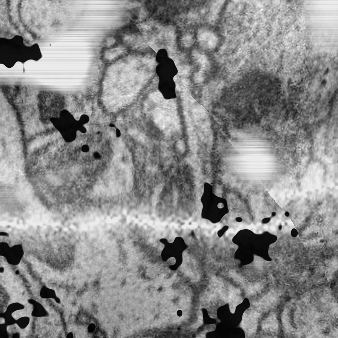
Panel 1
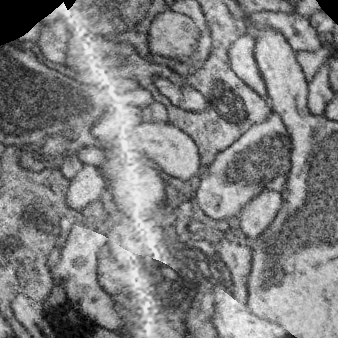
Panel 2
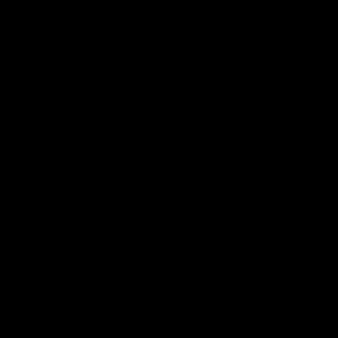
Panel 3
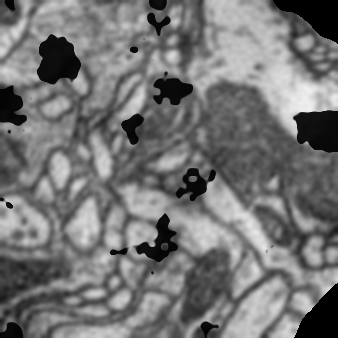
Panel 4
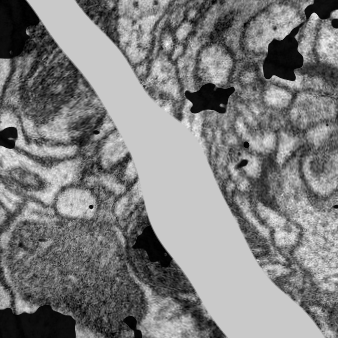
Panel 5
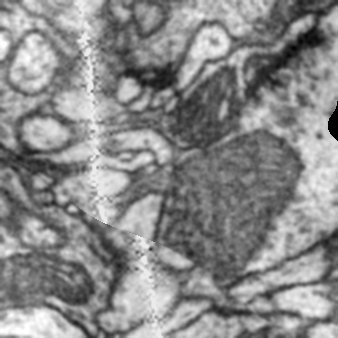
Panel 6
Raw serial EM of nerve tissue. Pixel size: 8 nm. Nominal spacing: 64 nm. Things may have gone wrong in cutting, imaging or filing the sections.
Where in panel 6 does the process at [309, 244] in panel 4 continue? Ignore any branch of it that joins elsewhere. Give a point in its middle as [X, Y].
[185, 312]

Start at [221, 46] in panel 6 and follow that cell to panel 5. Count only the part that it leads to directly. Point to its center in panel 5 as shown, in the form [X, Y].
[286, 232]

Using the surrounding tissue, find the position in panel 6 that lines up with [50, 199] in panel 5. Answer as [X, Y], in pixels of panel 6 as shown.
[178, 275]

